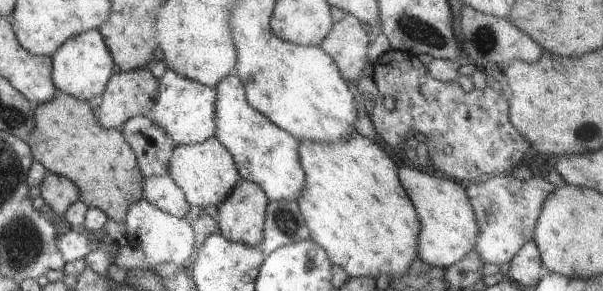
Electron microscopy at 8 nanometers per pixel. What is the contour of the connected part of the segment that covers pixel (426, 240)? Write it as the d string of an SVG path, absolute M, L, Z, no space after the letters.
M404 167L398 168L398 175L410 201L414 203L420 222L418 258L431 266L446 269L475 249L479 227L467 191L459 182Z

